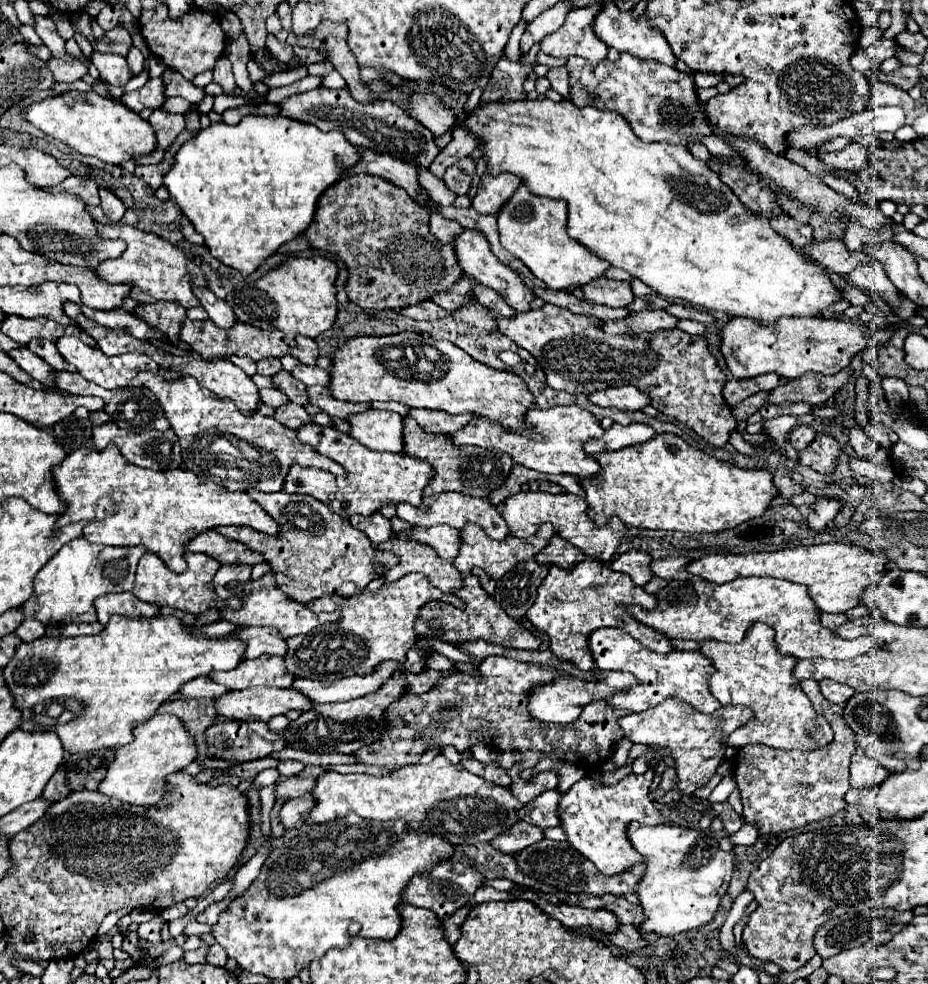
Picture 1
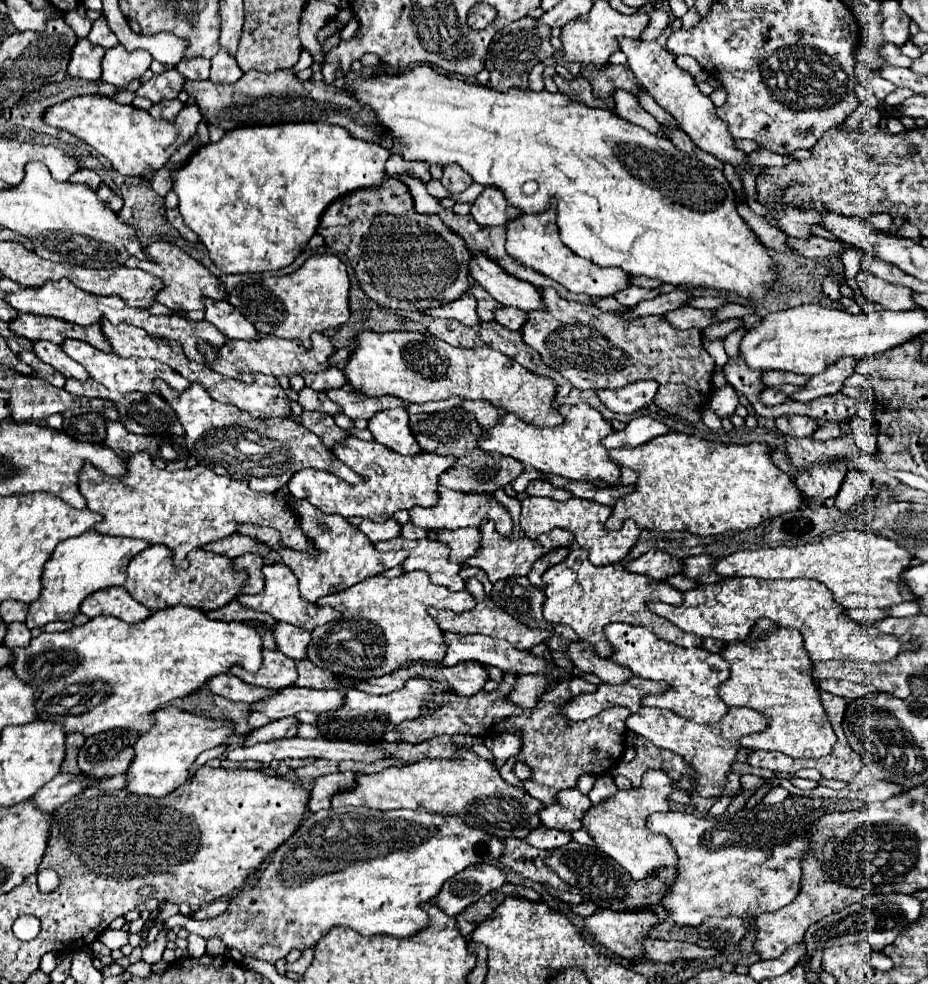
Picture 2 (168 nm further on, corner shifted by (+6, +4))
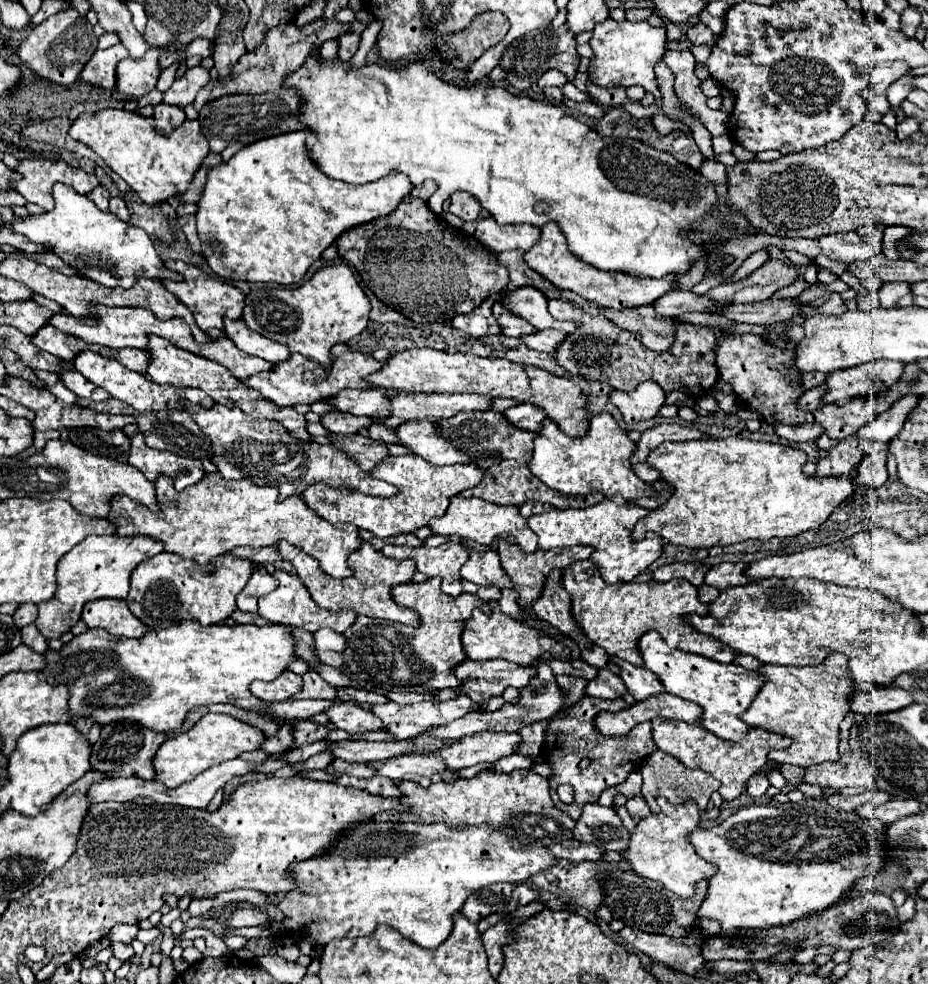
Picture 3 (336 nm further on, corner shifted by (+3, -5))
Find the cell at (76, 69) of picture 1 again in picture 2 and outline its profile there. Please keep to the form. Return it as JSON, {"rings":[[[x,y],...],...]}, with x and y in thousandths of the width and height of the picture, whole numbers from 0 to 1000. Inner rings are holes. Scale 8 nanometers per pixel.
{"rings":[[[87,40],[77,54],[74,62],[74,76],[94,80],[94,82],[105,82],[109,80],[109,60],[113,56],[113,50],[107,46],[96,44],[94,40]]]}

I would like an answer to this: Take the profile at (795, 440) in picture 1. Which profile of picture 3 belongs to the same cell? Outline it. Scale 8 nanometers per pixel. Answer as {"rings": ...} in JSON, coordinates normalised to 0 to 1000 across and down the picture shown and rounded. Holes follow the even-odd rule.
{"rings":[[[838,431],[836,433],[836,441],[849,449],[879,447],[886,439],[888,439],[888,435],[884,431],[853,431],[853,433]]]}

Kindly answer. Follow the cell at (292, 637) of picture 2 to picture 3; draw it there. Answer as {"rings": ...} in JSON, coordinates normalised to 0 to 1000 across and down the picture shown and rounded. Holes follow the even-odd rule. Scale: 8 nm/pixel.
{"rings":[[[347,638],[338,644],[338,663],[341,663],[341,669],[347,673],[347,675],[353,675],[353,677],[362,677],[366,679],[369,677],[369,661],[371,661],[371,646],[360,642],[360,640],[353,640],[353,638]]]}

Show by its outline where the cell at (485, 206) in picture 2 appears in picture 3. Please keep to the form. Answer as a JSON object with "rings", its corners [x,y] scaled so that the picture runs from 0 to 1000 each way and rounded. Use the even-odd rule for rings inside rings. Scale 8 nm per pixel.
{"rings":[[[522,222],[515,226],[511,242],[522,248],[530,256],[543,256],[543,254],[569,254],[575,250],[578,242],[582,240],[580,232],[573,230],[539,230],[532,222]]]}

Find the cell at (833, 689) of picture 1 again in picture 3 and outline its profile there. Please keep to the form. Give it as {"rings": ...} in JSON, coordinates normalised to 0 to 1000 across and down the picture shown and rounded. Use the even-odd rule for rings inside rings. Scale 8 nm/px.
{"rings":[[[953,699],[953,701],[938,701],[938,703],[920,703],[914,713],[918,724],[950,726],[978,717],[983,713],[983,707],[970,699],[957,699],[957,701]]]}

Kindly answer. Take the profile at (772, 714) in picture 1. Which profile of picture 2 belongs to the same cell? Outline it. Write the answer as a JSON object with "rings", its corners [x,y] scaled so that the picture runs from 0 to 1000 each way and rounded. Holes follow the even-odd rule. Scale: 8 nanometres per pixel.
{"rings":[[[816,631],[807,651],[786,653],[777,666],[788,676],[788,688],[777,696],[775,708],[786,718],[807,718],[831,729],[824,745],[798,751],[801,759],[842,763],[850,769],[889,769],[900,757],[900,745],[885,716],[883,692],[876,688],[876,672],[867,662],[859,639],[837,639],[831,631]],[[827,643],[827,647],[818,647]]]}

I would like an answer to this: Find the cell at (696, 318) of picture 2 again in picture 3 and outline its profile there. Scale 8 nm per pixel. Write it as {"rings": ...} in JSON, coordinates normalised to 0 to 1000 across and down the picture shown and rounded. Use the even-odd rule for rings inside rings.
{"rings":[[[823,305],[813,309],[787,309],[778,313],[774,319],[802,329],[836,329],[858,321],[860,309],[856,305]]]}

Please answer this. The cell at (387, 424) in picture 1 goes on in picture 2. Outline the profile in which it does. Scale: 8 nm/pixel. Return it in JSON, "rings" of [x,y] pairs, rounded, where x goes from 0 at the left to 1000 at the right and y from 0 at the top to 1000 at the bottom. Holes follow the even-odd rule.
{"rings":[[[434,414],[415,416],[415,418],[406,420],[406,424],[400,424],[398,438],[411,452],[415,452],[432,462],[456,460],[454,452],[449,450],[449,446],[445,444],[445,440],[441,436],[441,420]]]}

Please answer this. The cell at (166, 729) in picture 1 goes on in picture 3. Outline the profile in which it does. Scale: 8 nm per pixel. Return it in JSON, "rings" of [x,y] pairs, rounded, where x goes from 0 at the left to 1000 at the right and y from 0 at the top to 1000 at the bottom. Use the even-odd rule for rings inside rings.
{"rings":[[[222,726],[218,728],[203,744],[196,744],[188,750],[181,750],[172,762],[168,764],[164,776],[168,783],[168,795],[188,801],[194,799],[198,795],[205,795],[207,791],[211,791],[216,785],[220,785],[222,780],[256,770],[261,764],[265,762],[278,762],[278,758],[284,754],[284,746],[274,740],[267,738],[250,728],[244,726]]]}

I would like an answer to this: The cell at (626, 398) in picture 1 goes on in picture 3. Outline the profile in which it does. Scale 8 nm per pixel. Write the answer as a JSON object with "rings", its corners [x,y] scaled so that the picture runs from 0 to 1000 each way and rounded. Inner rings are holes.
{"rings":[[[692,388],[681,398],[657,398],[657,409],[670,419],[675,431],[685,431],[690,427],[705,425],[716,411],[718,400],[707,392],[707,388]]]}

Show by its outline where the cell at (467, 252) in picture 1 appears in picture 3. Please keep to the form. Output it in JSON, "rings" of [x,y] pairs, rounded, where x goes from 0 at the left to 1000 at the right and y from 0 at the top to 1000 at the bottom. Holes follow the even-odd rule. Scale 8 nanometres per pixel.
{"rings":[[[573,291],[556,293],[556,295],[543,295],[541,297],[541,311],[552,317],[558,323],[565,323],[571,327],[578,335],[588,335],[588,333],[599,333],[608,337],[619,337],[623,333],[621,327],[601,327],[595,323],[591,317],[591,303]]]}

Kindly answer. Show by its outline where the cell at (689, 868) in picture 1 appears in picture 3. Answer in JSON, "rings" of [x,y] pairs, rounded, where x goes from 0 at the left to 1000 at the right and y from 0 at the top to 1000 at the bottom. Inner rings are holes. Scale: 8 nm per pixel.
{"rings":[[[866,811],[864,815],[860,817],[845,817],[845,819],[806,819],[806,821],[800,821],[795,823],[793,827],[784,829],[780,835],[776,837],[763,837],[763,839],[754,839],[750,841],[746,848],[741,848],[741,856],[746,856],[748,864],[754,868],[754,872],[759,872],[761,876],[767,876],[774,886],[763,892],[763,907],[761,907],[761,913],[759,917],[754,919],[754,925],[752,925],[752,935],[772,935],[778,943],[778,949],[782,947],[791,947],[791,945],[797,945],[797,943],[830,943],[830,941],[838,941],[838,939],[849,939],[849,937],[856,937],[864,931],[871,931],[875,927],[884,927],[892,921],[897,921],[905,911],[909,911],[909,907],[929,890],[940,890],[946,886],[946,882],[950,880],[950,874],[953,874],[953,868],[950,868],[950,860],[955,856],[953,852],[953,835],[948,833],[942,833],[942,831],[929,831],[925,829],[922,825],[909,825],[905,821],[899,821],[894,819],[890,813],[875,813],[875,811]]]}

